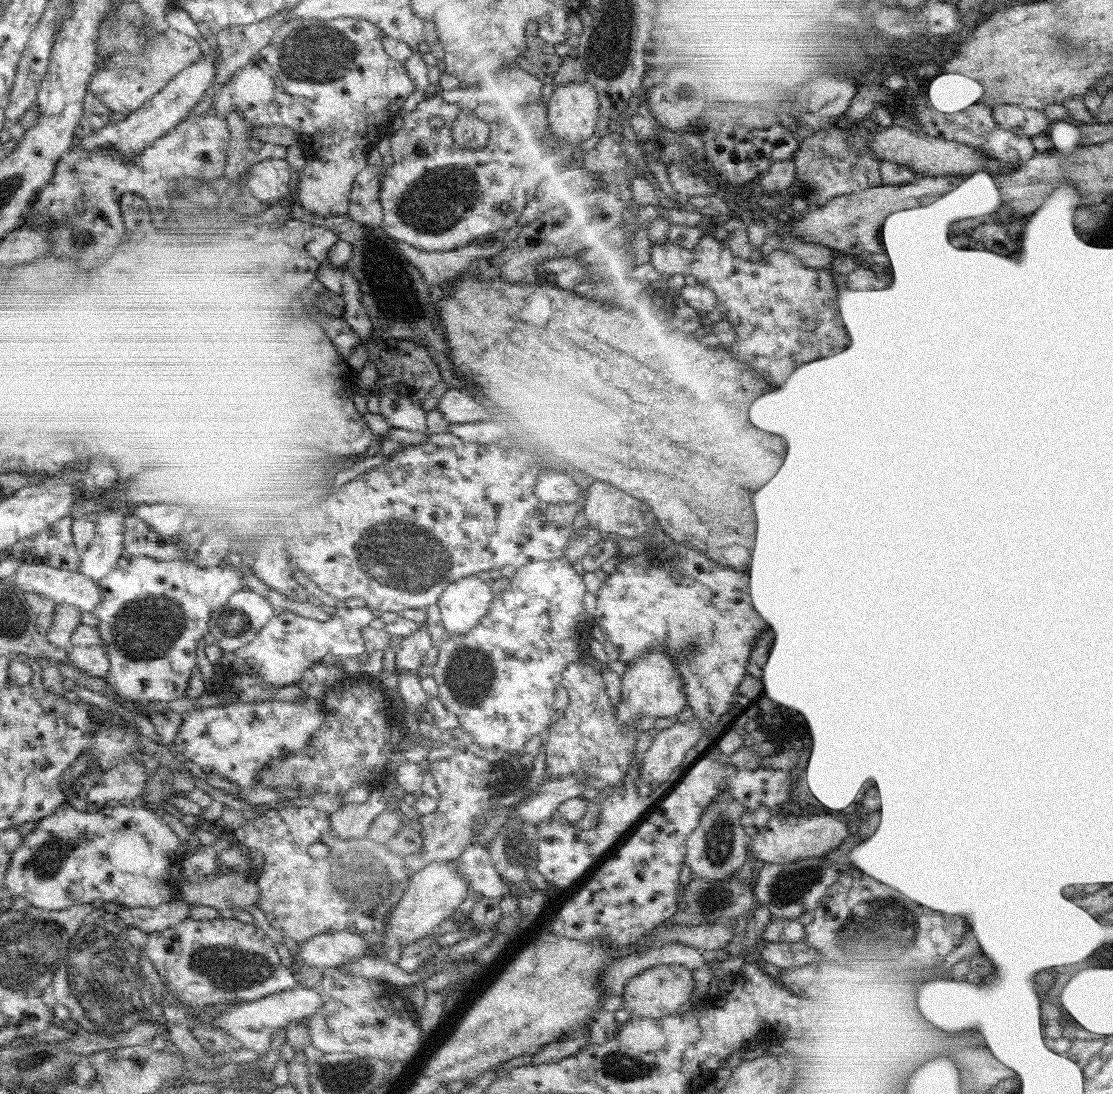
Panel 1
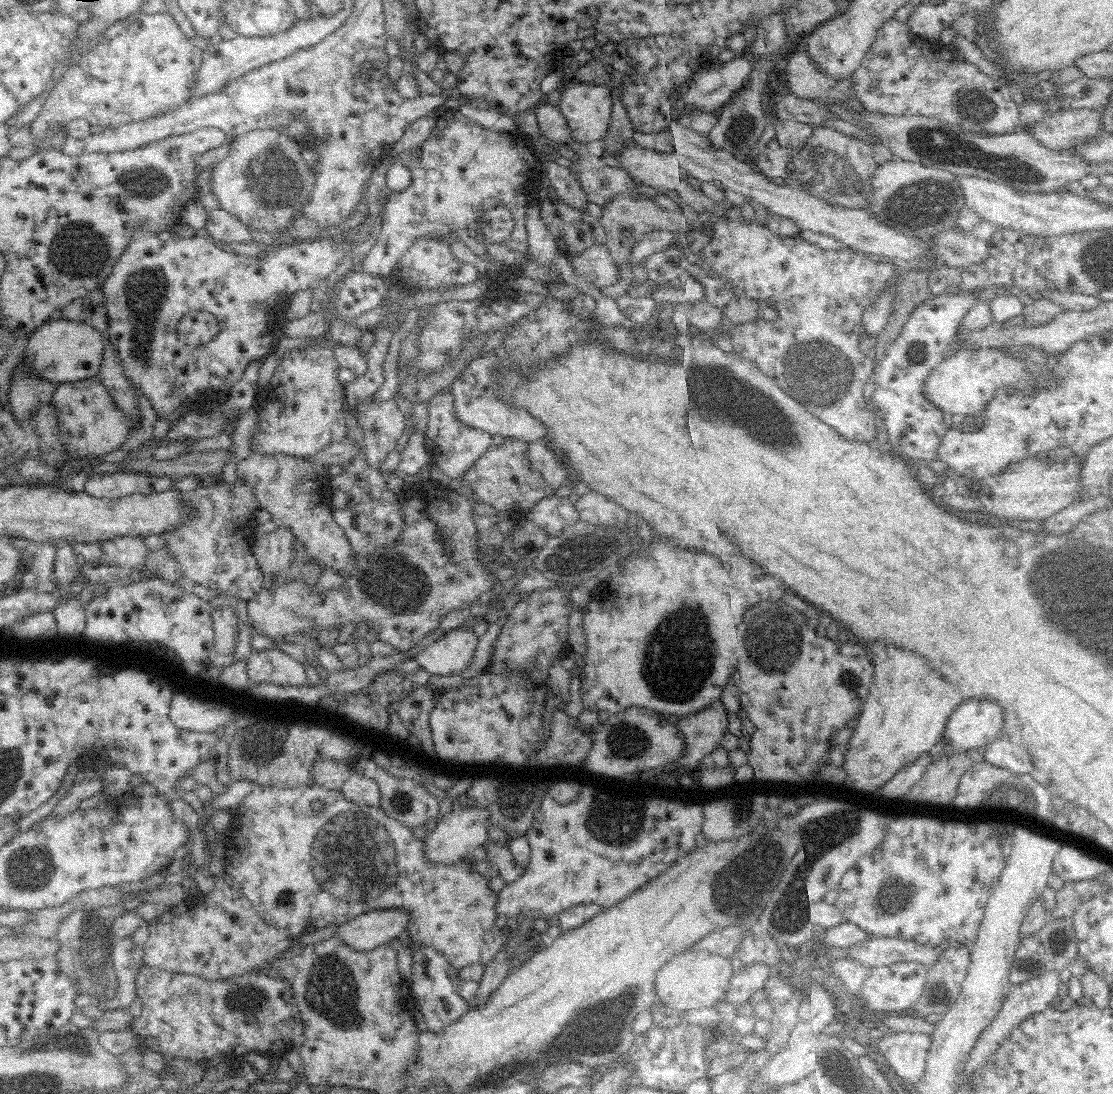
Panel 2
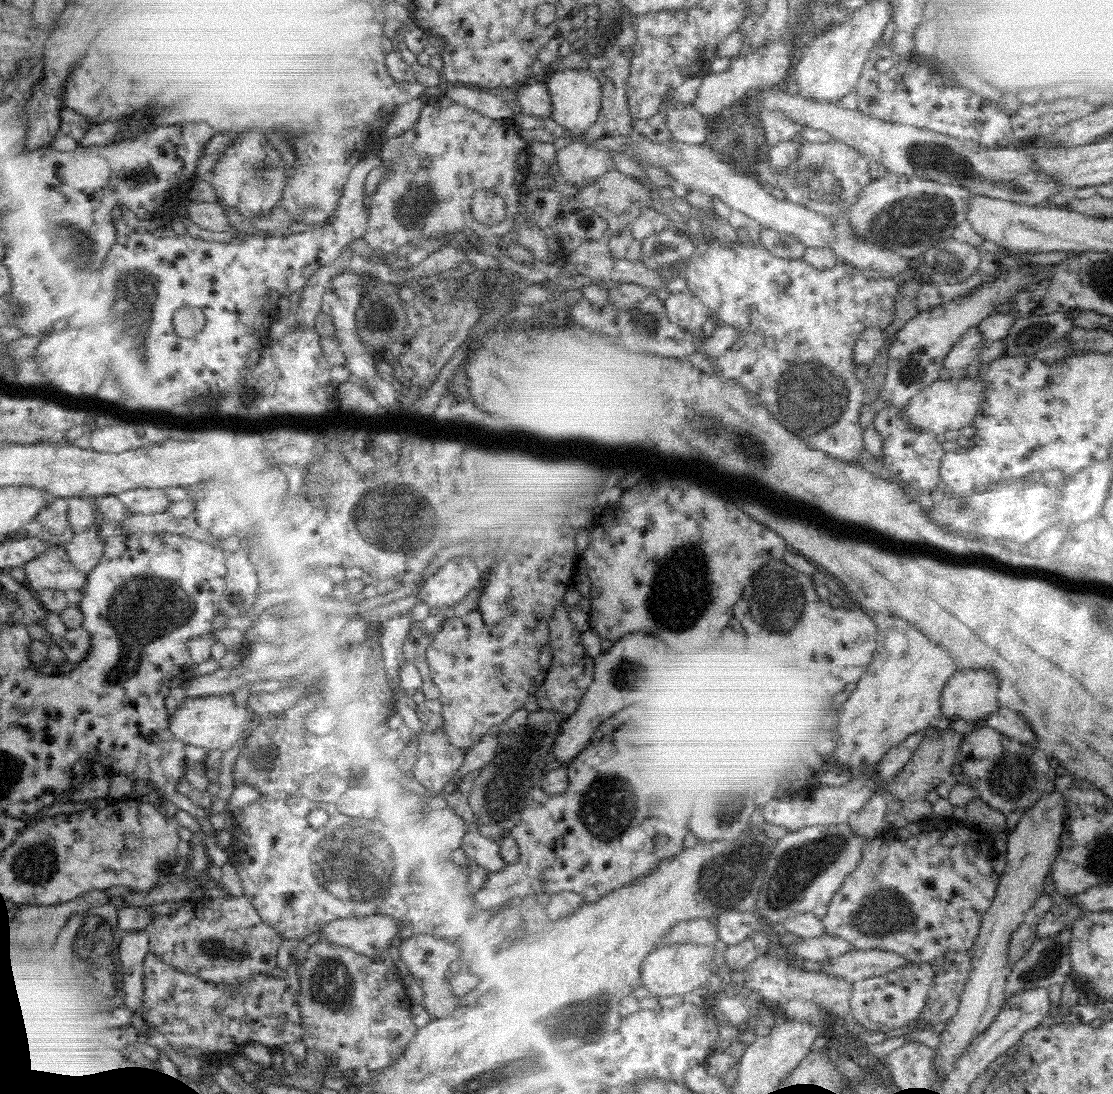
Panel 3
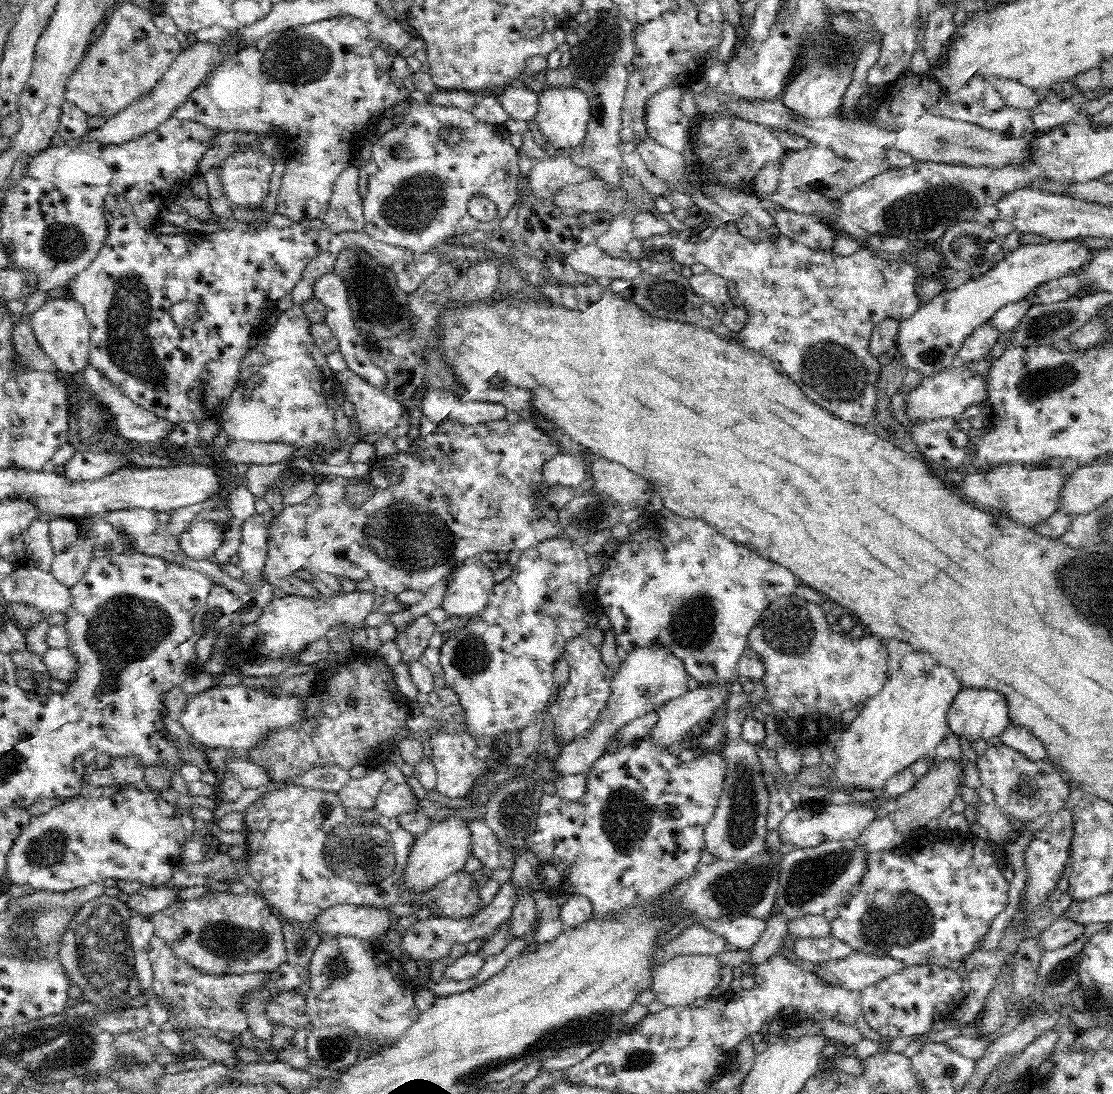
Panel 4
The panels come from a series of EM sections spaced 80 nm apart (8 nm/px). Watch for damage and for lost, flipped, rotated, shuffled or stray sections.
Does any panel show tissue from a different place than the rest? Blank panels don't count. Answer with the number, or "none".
none

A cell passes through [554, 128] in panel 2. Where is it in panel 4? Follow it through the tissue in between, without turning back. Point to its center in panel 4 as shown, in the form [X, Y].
[522, 104]

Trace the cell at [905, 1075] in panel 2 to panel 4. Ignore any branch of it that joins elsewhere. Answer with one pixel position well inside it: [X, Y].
[941, 1074]

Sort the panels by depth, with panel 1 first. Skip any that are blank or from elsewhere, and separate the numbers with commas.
1, 4, 3, 2

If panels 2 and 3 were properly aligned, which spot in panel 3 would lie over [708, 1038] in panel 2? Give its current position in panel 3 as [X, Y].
[700, 1021]

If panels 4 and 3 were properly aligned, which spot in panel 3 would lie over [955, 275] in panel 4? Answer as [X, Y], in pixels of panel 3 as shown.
[934, 290]

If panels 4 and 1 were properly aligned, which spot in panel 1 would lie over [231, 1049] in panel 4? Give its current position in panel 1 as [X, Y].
[232, 1074]

